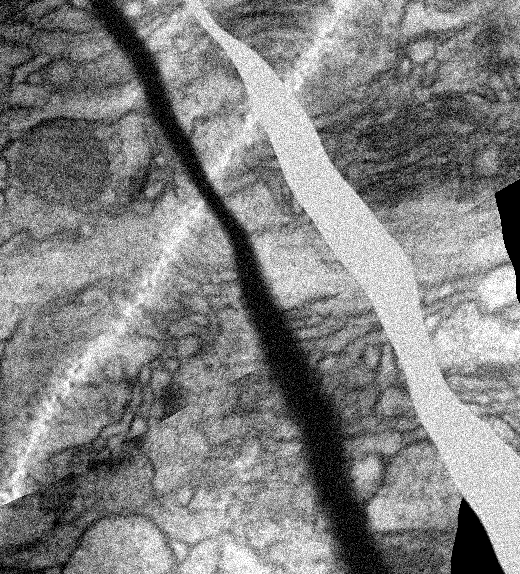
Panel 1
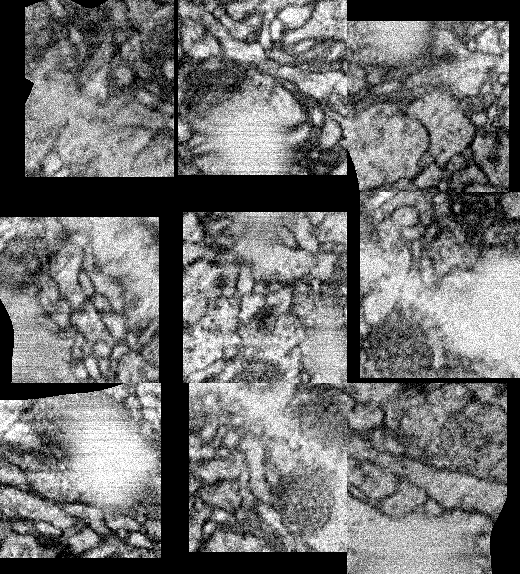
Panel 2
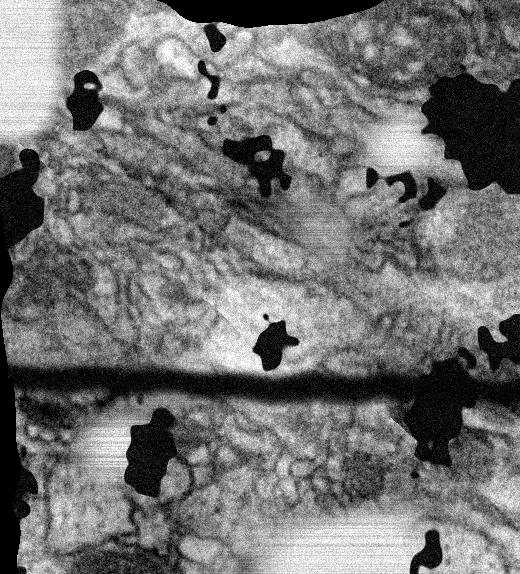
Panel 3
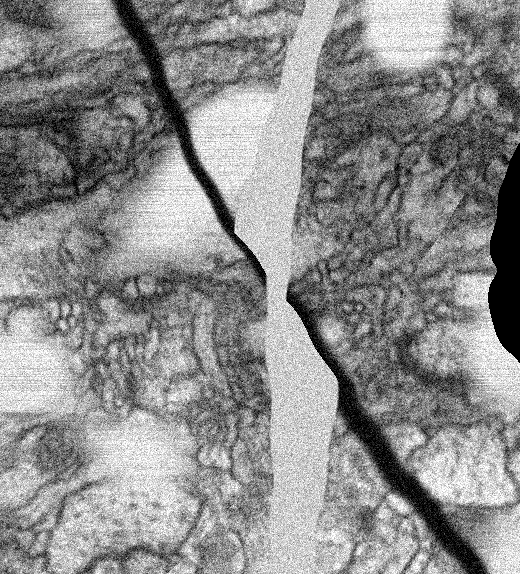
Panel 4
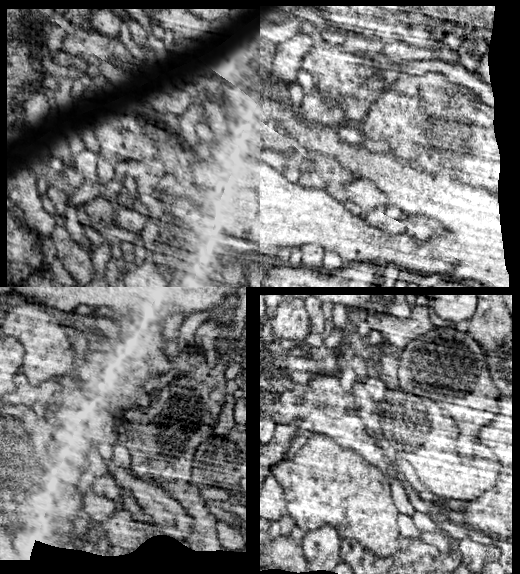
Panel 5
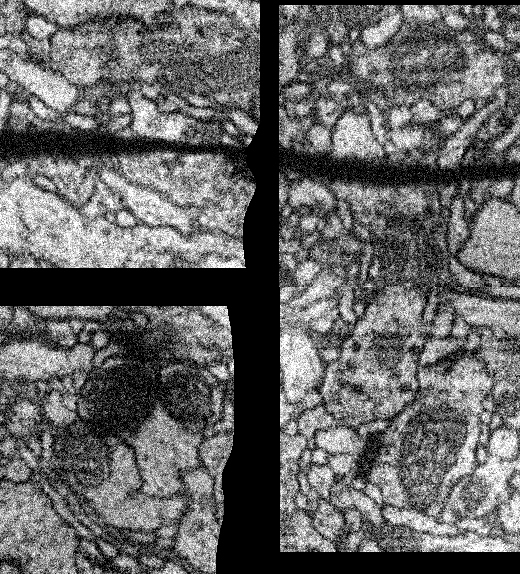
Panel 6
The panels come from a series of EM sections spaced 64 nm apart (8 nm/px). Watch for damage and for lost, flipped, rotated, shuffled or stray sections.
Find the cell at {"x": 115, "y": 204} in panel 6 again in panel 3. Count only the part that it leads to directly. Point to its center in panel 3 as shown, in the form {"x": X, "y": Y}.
{"x": 421, "y": 335}

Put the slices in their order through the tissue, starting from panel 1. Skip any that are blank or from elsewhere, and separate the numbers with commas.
1, 3, 4, 5, 2, 6

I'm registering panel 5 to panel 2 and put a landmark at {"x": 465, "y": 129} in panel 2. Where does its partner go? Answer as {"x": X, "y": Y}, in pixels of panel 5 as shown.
{"x": 61, "y": 351}

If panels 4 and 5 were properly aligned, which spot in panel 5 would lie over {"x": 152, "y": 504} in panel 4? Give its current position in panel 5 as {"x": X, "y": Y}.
{"x": 318, "y": 478}

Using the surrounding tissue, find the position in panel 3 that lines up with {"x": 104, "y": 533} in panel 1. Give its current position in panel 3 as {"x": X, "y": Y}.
{"x": 463, "y": 537}

